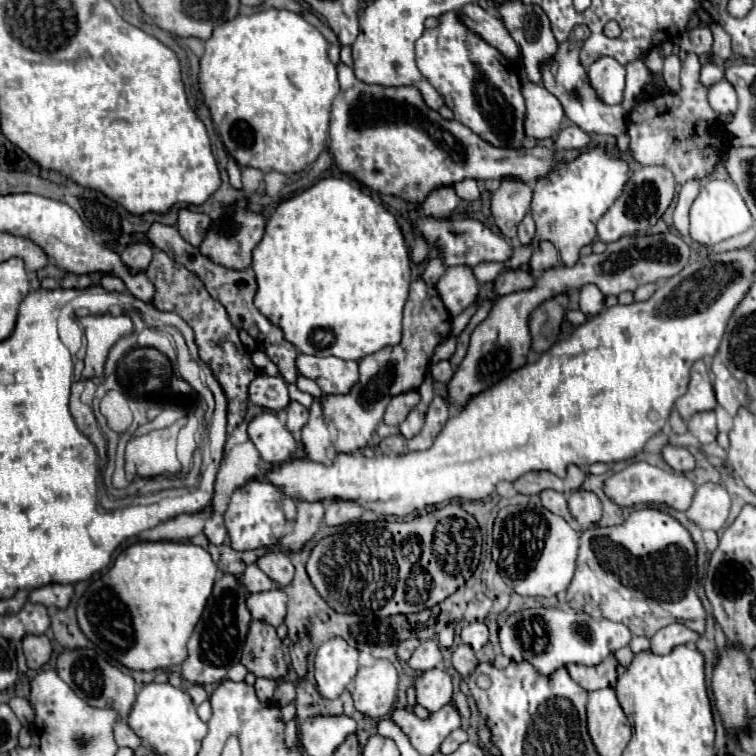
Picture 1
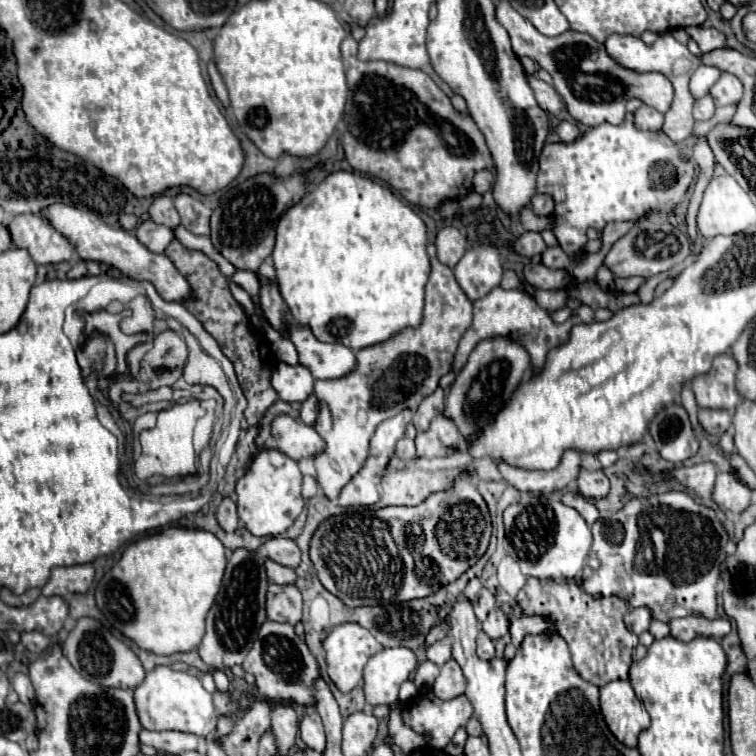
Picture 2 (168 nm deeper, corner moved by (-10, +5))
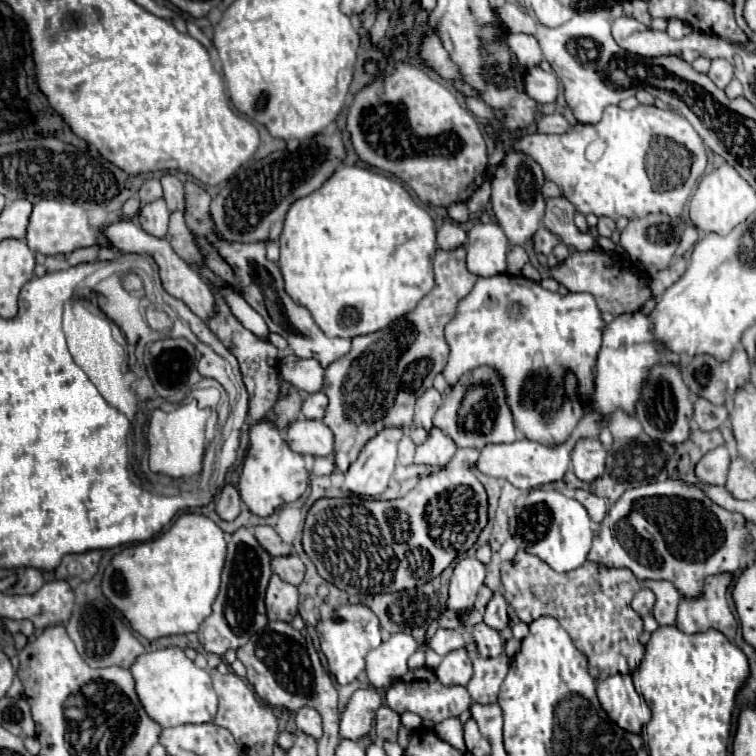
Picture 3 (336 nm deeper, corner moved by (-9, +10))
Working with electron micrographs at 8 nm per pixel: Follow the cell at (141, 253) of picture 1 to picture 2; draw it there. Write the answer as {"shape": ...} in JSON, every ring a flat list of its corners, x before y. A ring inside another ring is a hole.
{"shape":[[145,219,137,229,135,229,135,235,137,239,153,253,163,253,165,247,173,241,173,229,169,227,163,227,163,225,157,225,153,223,151,219]]}

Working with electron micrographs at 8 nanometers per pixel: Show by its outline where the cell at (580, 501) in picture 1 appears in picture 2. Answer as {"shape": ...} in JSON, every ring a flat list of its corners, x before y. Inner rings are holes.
{"shape":[[581,467,581,473,577,477,577,487,579,487,581,495,601,499,601,497,605,497,609,493,609,479,603,473,603,469,589,471,589,469]]}

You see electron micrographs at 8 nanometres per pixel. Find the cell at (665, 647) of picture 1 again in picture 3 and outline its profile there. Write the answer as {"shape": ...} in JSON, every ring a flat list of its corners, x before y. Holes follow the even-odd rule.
{"shape":[[720,574,708,578,702,598,694,598,694,600,682,598,676,618,678,630,686,634,696,634,714,628,720,630,726,638,734,640,738,624,726,602,726,590,730,586,730,580,732,574]]}

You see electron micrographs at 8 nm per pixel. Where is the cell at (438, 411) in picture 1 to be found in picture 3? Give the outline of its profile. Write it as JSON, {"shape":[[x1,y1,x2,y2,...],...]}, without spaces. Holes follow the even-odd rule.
{"shape":[[432,428,428,438,416,446,416,458,414,462,416,464,430,464,430,466,436,466,436,468,442,468,450,462,450,458,454,456,456,452,456,444,454,440,444,434,440,428]]}

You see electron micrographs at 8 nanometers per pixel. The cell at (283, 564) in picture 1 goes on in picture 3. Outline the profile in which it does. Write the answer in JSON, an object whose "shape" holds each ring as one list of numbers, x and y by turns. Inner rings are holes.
{"shape":[[256,526,254,536,270,556,290,556,294,552,292,544,286,544,272,526]]}

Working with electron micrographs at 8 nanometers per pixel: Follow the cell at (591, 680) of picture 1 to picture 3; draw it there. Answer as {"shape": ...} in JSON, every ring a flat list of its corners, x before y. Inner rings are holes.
{"shape":[[520,550,512,562,502,566,504,598,516,616,530,624,540,616,556,618,574,640,574,646,586,656,588,672,594,680,604,680,612,674,632,674,642,656,644,646,638,642,642,634,642,618,634,614,630,602,640,590,638,580,630,570,598,570,592,562,558,574,540,558]]}

